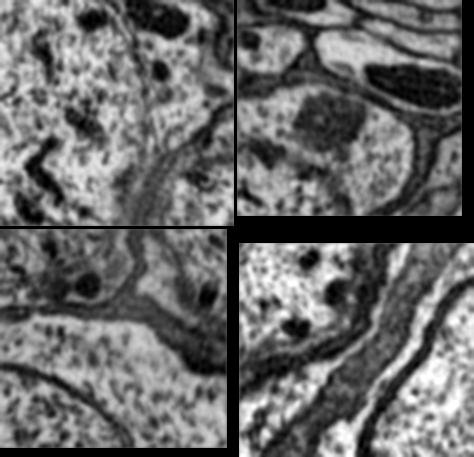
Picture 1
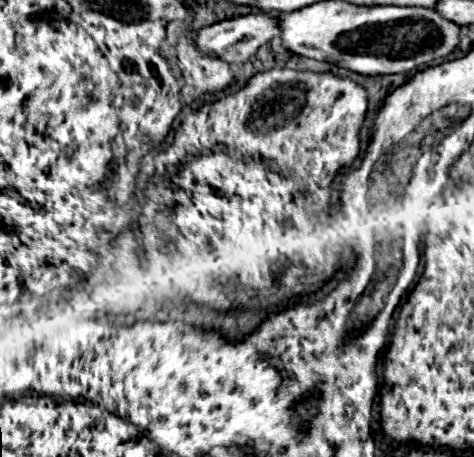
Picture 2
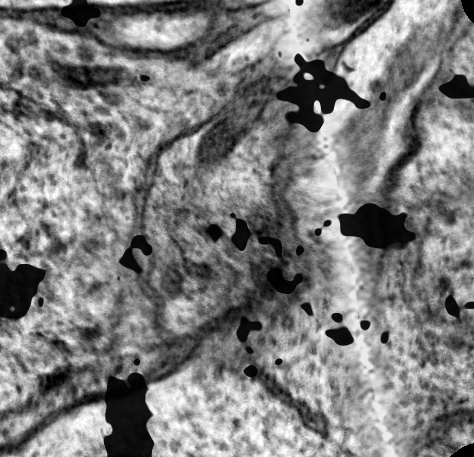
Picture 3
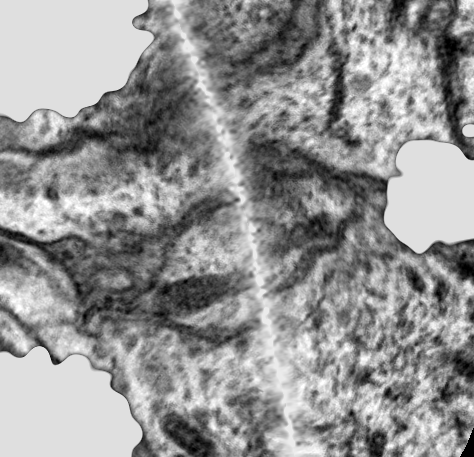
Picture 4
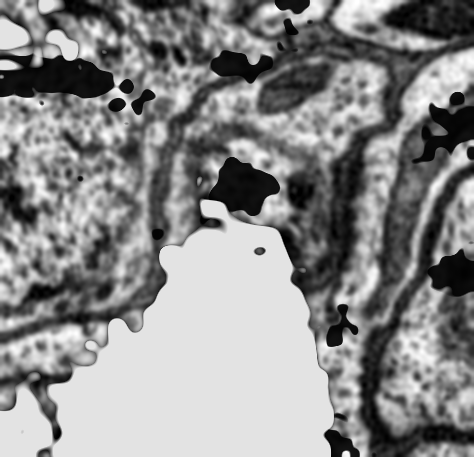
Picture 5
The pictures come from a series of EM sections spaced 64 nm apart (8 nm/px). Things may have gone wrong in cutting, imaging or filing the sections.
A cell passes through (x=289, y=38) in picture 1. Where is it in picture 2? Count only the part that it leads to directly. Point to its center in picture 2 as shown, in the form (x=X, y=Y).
(x=234, y=41)

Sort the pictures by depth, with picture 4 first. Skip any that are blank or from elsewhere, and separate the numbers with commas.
4, 3, 5, 2, 1

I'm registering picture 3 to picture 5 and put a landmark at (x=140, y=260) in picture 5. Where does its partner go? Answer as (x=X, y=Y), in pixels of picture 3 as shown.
(x=141, y=338)

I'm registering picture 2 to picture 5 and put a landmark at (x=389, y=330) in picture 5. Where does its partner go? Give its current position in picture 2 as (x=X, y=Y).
(x=386, y=333)

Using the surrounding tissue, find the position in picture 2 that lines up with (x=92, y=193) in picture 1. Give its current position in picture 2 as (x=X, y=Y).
(x=68, y=204)

